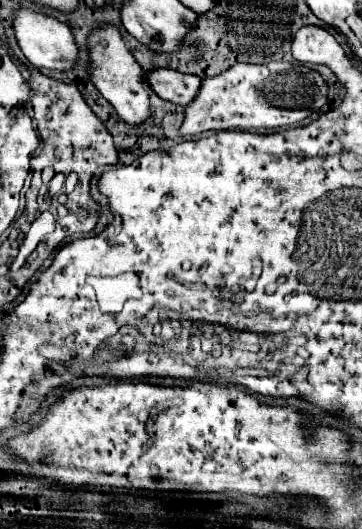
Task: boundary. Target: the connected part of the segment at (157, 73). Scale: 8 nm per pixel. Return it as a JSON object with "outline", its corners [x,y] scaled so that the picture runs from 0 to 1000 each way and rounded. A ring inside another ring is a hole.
{"outline":[[[425,130],[403,142],[403,153],[448,187],[503,202],[541,187],[558,157],[547,142],[508,142],[475,130]]]}

